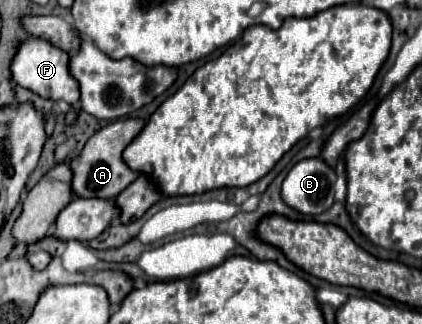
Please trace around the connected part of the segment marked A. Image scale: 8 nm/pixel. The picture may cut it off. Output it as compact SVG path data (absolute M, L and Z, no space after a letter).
M129 118L117 120L99 132L95 132L85 144L77 166L73 166L73 192L79 198L115 198L121 194L133 180L139 178L139 172L131 170L123 160L123 150L135 140L135 136L145 128L145 120Z

